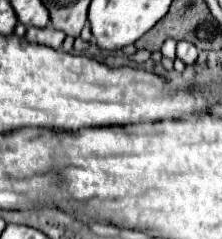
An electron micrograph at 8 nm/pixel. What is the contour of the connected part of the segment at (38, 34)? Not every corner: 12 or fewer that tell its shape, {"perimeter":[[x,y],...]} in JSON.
{"perimeter":[[29,27],[25,39],[61,49],[65,33]]}

